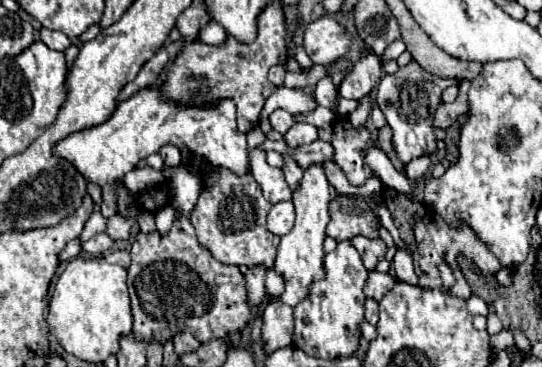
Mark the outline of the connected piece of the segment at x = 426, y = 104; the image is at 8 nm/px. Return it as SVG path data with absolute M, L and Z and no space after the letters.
M415 61L401 67L395 75L385 75L381 79L375 101L381 107L389 127L393 129L393 143L403 163L409 163L415 157L429 155L435 151L437 139L435 139L435 127L433 127L433 113L441 103L441 93L443 89L439 79L429 75Z

